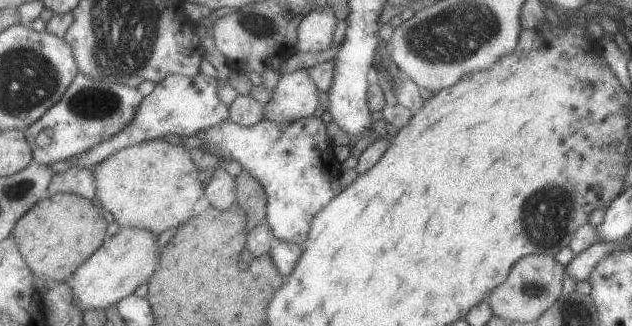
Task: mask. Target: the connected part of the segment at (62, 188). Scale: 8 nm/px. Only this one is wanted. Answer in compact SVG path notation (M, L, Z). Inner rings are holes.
M71 166L65 172L56 174L50 185L50 192L53 195L79 194L87 199L95 199L97 193L97 178L94 170Z

